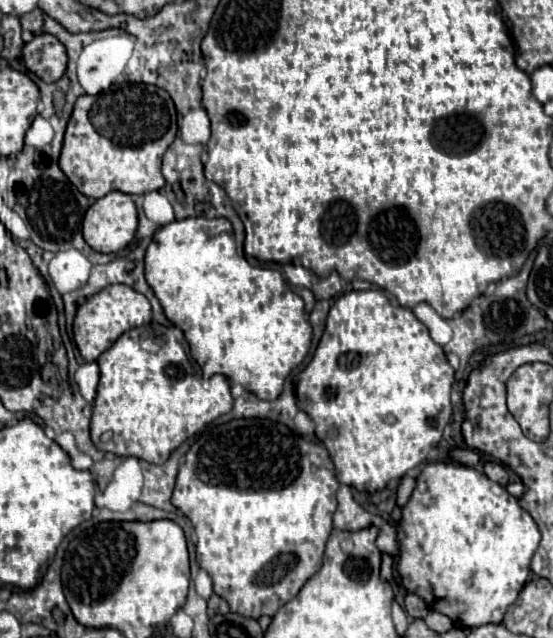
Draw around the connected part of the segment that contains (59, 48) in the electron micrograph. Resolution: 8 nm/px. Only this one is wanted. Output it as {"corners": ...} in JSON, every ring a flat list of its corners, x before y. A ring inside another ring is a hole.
{"corners":[[36,35,24,45,22,61,28,71,40,77,44,83,54,83,66,73,66,47,54,35]]}

